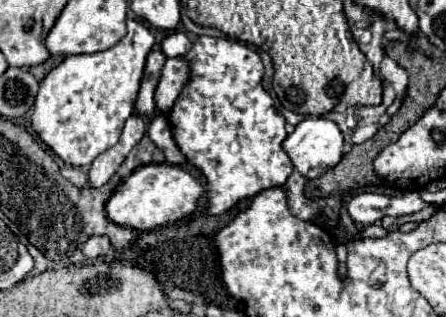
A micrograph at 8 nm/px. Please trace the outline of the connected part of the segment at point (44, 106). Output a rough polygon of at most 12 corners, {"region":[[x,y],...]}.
{"region":[[149,28],[67,56],[43,78],[31,126],[89,166],[133,114]]}

